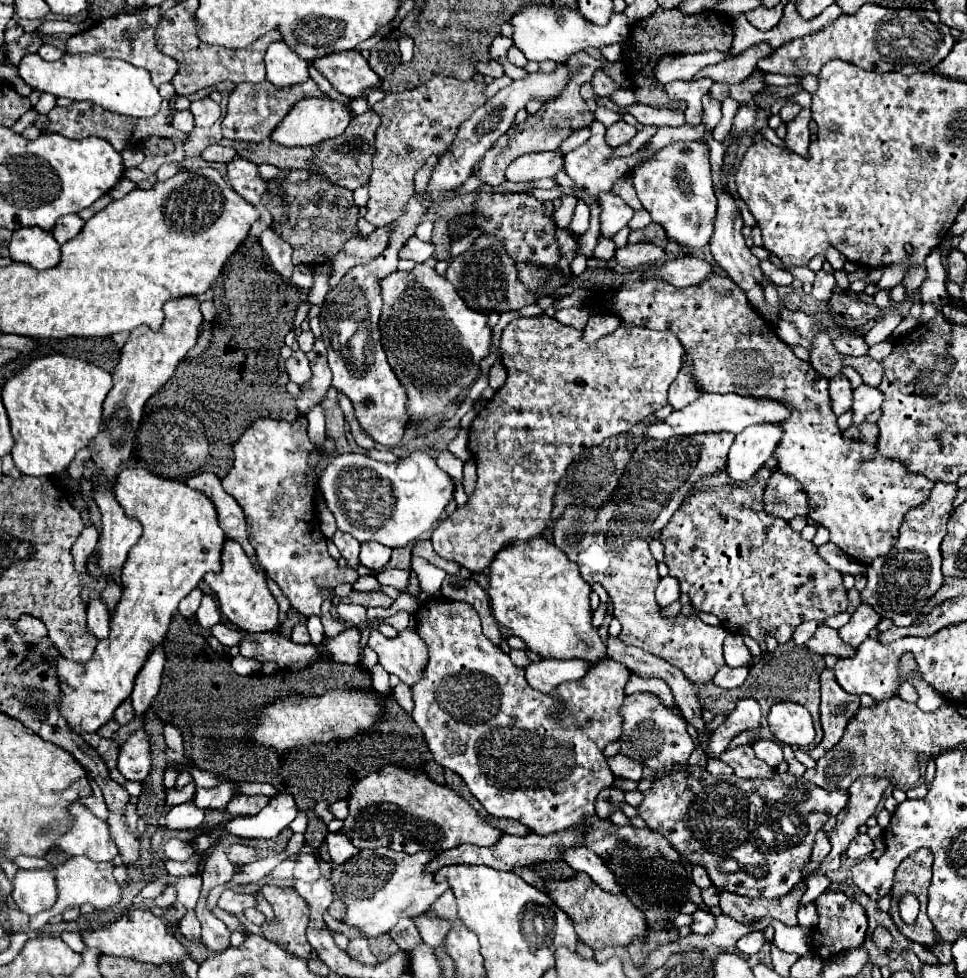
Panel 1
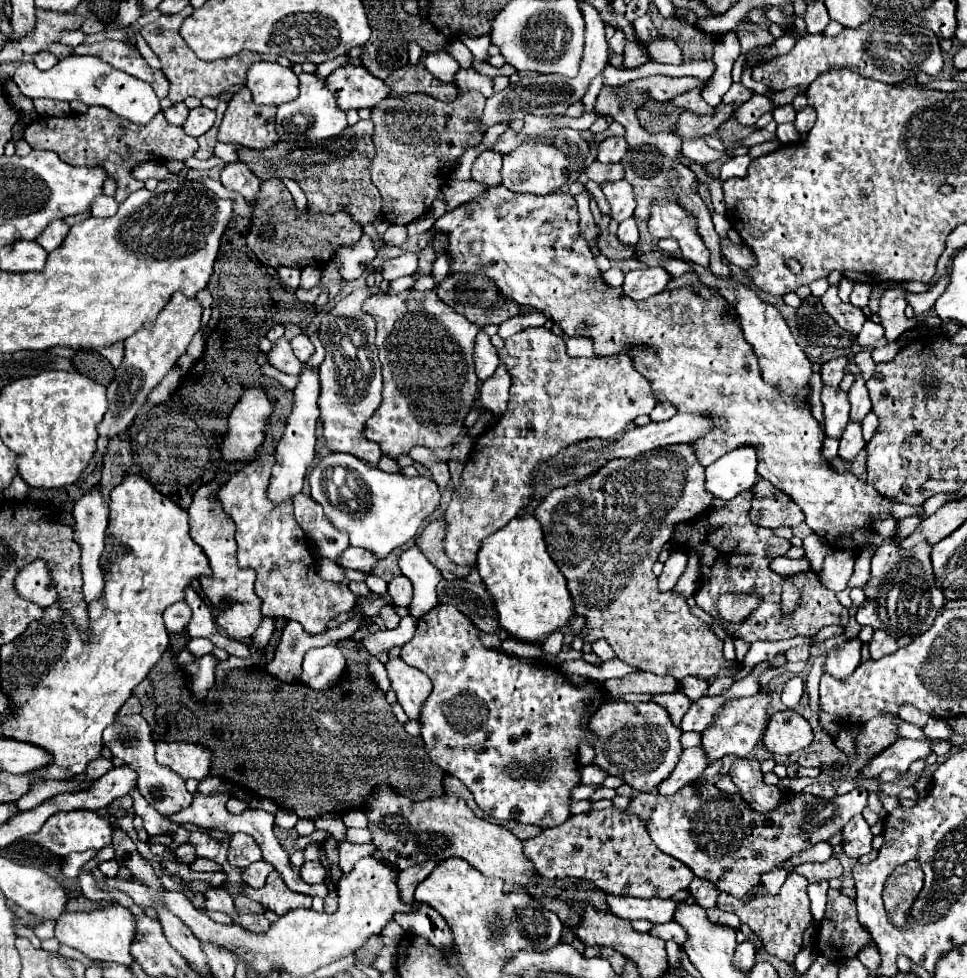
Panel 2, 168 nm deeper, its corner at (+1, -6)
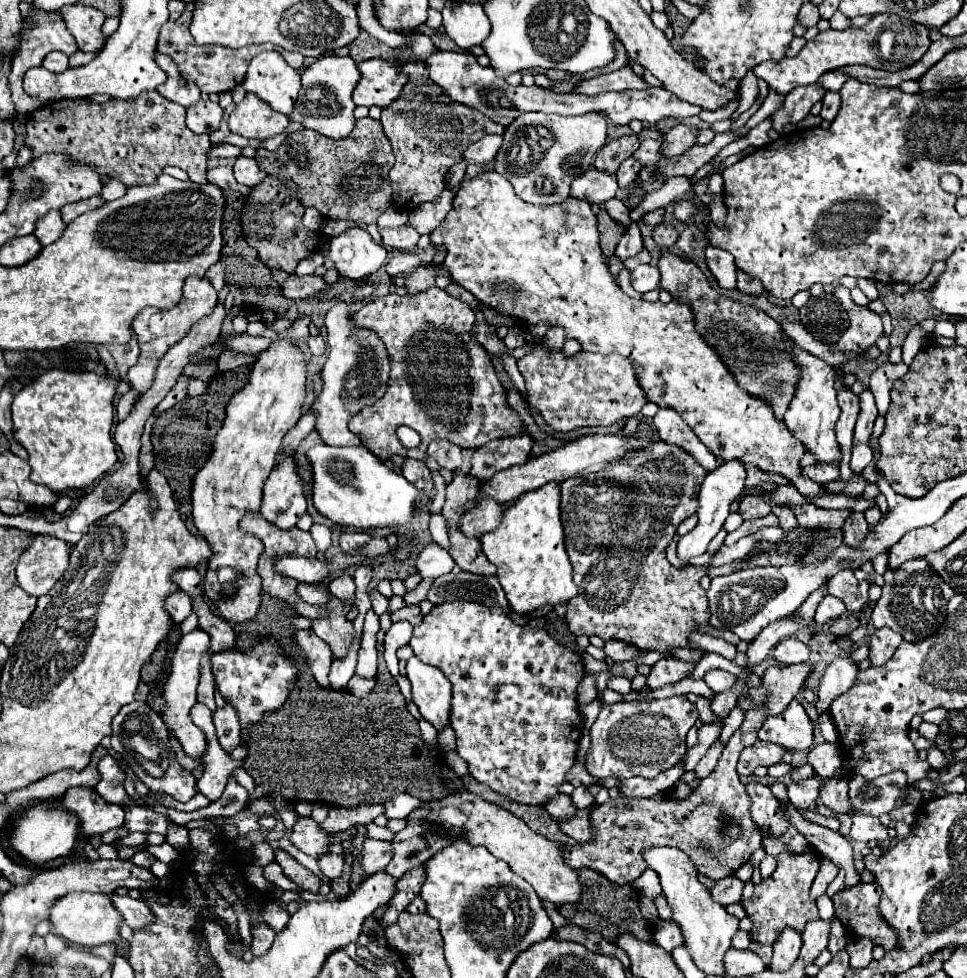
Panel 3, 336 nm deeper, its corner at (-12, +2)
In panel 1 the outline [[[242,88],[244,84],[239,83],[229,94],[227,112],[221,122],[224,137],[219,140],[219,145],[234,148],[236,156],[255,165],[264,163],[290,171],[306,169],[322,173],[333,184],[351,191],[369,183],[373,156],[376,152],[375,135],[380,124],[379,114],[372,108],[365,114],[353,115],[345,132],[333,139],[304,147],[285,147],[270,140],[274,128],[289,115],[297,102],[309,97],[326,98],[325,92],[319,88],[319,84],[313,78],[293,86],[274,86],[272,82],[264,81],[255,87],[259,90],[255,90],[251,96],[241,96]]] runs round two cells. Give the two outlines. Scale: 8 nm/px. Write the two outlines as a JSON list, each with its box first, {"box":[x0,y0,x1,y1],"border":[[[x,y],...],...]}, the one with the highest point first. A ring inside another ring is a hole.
[{"box":[221,78,327,142],"border":[[[308,78],[306,82],[293,86],[274,86],[272,82],[264,81],[255,87],[259,90],[255,90],[251,96],[241,96],[242,88],[244,88],[244,84],[239,83],[230,92],[227,112],[221,122],[223,136],[228,140],[264,142],[264,140],[270,139],[274,128],[285,119],[285,116],[289,115],[297,102],[309,97],[327,97],[313,78]]]},{"box":[218,108,380,191],"border":[[[372,108],[365,114],[353,115],[345,132],[340,133],[333,139],[323,140],[320,143],[310,144],[304,147],[285,147],[273,143],[270,139],[264,142],[234,141],[223,137],[218,144],[234,148],[236,156],[249,160],[255,165],[269,164],[279,169],[306,169],[322,173],[333,184],[338,184],[348,190],[354,191],[359,186],[369,183],[373,156],[375,156],[375,135],[380,124],[380,117]]]}]

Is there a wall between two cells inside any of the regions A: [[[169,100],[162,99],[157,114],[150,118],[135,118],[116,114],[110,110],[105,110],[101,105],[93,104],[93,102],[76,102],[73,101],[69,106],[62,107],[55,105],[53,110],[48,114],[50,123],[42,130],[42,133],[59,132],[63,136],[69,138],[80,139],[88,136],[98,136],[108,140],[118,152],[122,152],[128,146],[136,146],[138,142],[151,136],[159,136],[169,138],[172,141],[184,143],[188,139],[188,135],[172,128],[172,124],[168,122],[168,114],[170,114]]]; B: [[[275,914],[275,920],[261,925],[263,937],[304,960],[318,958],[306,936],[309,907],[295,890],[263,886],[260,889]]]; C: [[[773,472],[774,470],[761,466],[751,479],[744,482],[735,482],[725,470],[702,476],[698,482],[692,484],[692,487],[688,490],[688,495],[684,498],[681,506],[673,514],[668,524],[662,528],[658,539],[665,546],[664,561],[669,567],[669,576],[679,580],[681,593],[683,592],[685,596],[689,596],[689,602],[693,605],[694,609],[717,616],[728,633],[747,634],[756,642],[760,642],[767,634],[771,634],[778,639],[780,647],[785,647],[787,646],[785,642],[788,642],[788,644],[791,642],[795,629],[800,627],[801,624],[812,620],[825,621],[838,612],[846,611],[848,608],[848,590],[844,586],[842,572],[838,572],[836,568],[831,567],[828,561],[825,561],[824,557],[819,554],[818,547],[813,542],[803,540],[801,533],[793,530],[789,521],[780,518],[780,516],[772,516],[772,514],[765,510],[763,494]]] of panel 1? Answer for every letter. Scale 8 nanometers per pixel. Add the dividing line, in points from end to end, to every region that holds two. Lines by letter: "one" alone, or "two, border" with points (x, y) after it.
A: one
B: one
C: one

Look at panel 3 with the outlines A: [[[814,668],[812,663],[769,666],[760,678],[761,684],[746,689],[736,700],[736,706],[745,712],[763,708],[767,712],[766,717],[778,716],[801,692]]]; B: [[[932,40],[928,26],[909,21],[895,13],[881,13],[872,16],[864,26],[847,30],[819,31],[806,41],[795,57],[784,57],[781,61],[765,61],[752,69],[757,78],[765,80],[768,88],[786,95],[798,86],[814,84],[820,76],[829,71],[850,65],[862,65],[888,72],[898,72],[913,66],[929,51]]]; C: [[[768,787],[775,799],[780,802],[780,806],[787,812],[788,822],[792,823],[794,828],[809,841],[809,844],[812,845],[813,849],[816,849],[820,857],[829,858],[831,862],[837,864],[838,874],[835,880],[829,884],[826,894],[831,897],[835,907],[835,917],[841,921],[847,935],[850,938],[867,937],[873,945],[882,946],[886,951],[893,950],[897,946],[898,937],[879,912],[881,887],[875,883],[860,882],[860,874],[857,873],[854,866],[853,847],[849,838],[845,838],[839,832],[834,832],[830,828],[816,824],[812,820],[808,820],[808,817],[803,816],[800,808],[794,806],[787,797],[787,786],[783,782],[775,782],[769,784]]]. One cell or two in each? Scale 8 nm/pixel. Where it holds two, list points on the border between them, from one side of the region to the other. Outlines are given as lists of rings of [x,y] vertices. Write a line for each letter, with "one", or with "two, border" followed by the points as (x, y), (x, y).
A: one
B: one
C: two, border (859, 883), (850, 885), (845, 889), (840, 889), (832, 897)

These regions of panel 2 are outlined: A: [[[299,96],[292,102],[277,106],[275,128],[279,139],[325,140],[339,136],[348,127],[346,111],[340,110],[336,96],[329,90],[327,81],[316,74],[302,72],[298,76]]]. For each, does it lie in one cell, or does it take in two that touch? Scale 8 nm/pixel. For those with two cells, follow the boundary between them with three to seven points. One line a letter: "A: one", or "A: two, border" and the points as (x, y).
A: one

